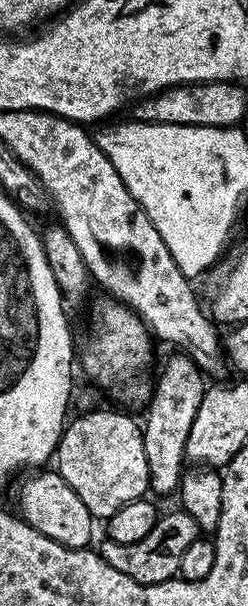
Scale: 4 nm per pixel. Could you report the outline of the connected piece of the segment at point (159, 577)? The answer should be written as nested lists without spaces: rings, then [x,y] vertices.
[[[176,508],[173,514],[161,513],[157,517],[154,528],[150,528],[147,536],[142,536],[134,544],[118,544],[111,540],[104,540],[98,546],[99,554],[104,557],[110,568],[118,568],[130,580],[138,580],[138,584],[158,584],[168,582],[180,573],[182,556],[194,540],[201,537],[202,531],[198,524],[194,524],[194,516],[187,514],[183,508]]]

